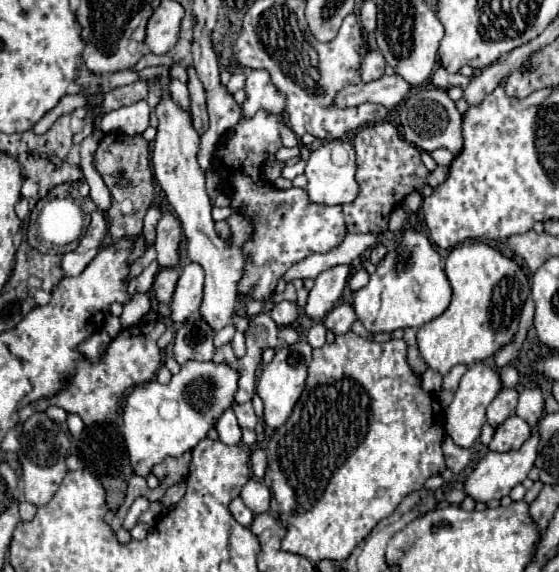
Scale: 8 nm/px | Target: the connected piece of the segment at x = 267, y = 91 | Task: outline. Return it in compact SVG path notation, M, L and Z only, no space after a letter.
M249 70L245 92L247 98L241 106L243 118L253 118L259 110L265 110L267 114L281 114L285 108L285 96L281 96L271 84L267 70Z

